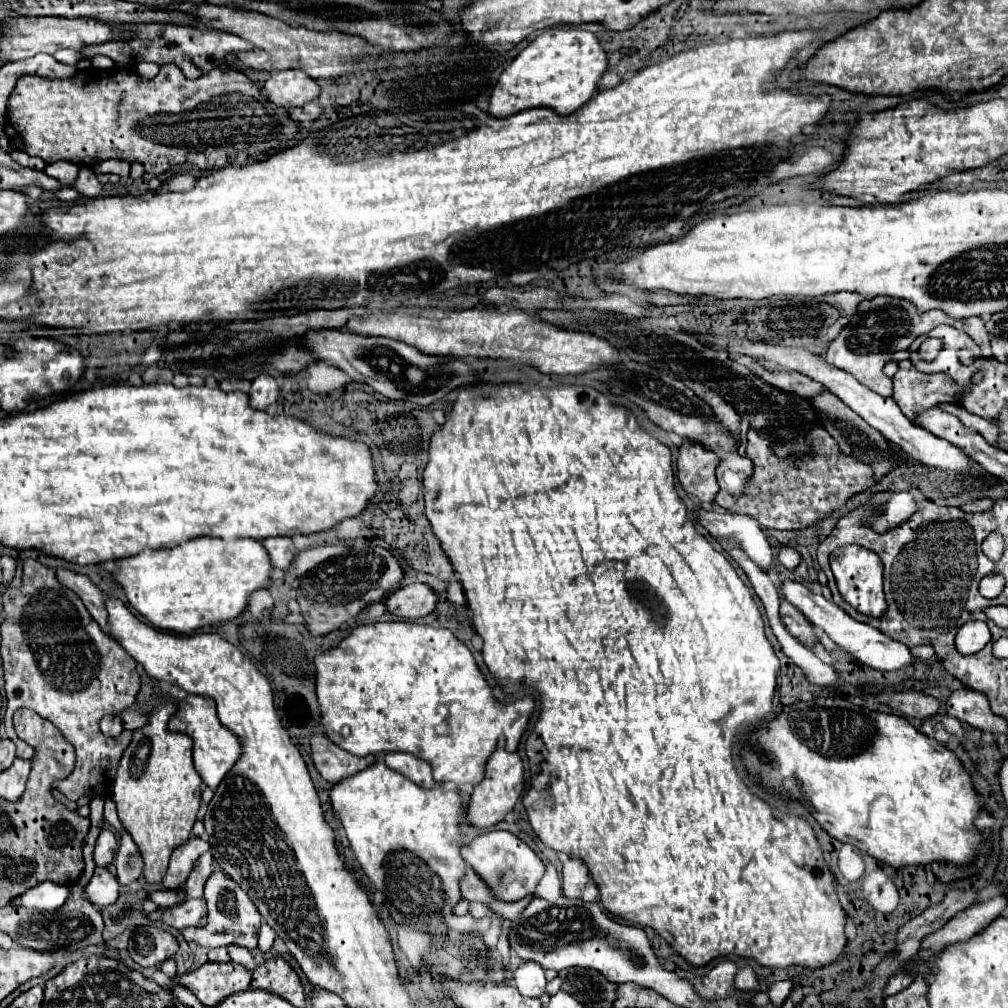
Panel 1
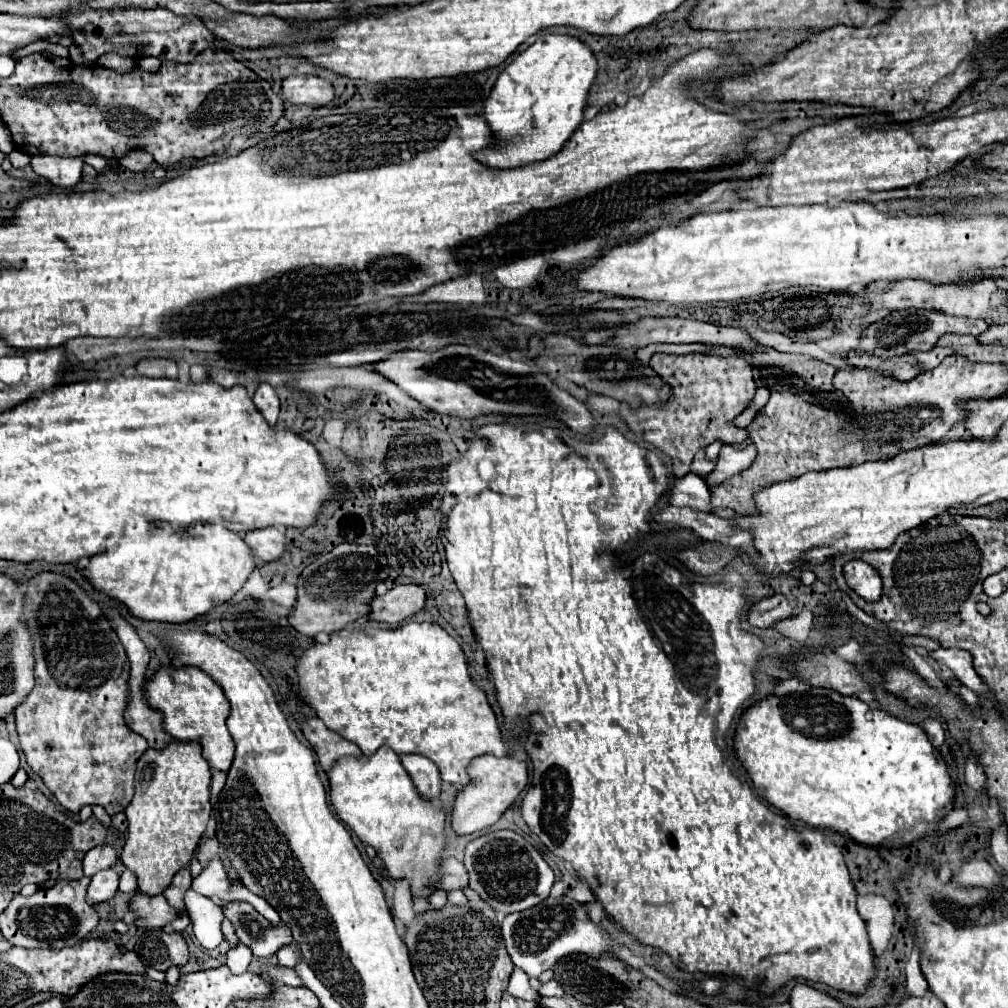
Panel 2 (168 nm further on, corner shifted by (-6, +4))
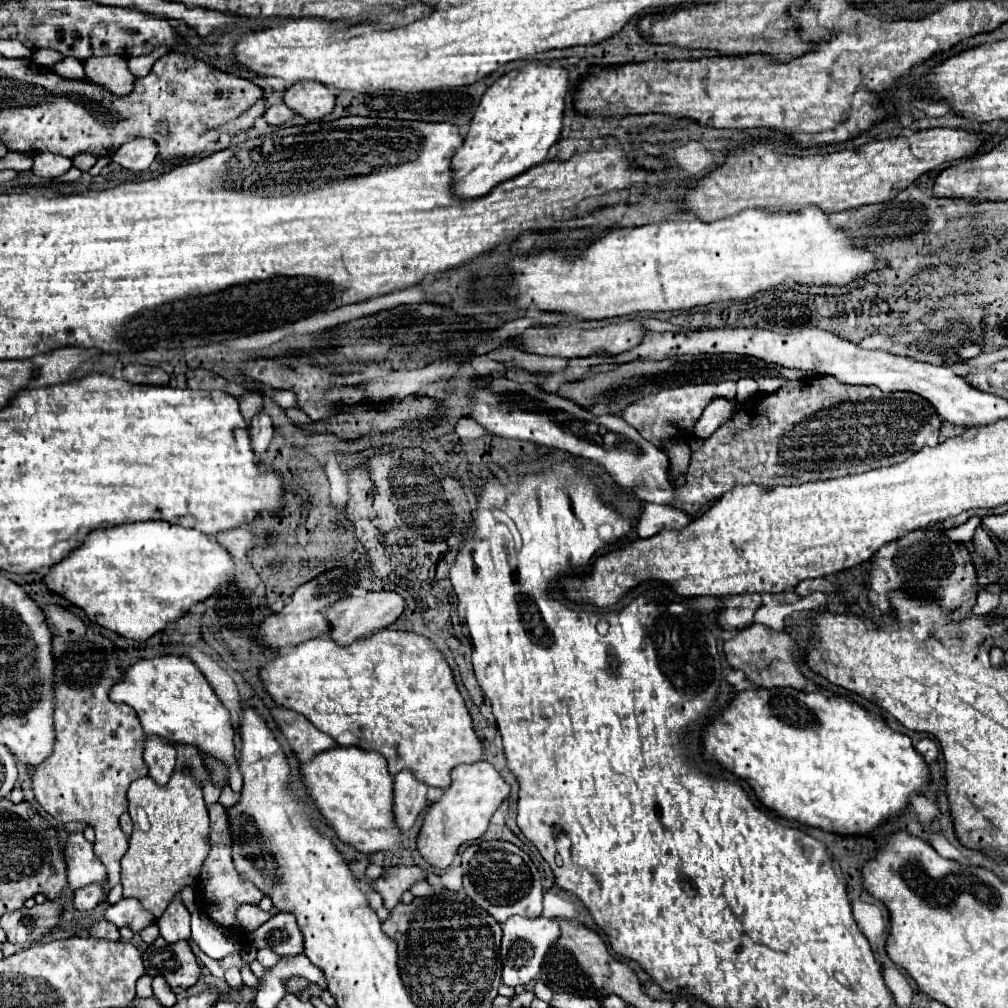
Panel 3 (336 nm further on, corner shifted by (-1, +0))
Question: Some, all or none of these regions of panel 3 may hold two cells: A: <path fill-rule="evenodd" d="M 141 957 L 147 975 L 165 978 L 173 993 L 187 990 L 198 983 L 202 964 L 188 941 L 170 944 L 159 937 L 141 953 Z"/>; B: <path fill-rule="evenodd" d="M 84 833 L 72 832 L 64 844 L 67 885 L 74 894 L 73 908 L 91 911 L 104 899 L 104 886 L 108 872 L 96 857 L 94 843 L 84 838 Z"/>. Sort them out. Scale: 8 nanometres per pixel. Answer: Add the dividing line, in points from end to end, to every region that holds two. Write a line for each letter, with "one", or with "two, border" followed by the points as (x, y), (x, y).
A: one
B: two, border (103, 886), (101, 884), (85, 885), (74, 891)

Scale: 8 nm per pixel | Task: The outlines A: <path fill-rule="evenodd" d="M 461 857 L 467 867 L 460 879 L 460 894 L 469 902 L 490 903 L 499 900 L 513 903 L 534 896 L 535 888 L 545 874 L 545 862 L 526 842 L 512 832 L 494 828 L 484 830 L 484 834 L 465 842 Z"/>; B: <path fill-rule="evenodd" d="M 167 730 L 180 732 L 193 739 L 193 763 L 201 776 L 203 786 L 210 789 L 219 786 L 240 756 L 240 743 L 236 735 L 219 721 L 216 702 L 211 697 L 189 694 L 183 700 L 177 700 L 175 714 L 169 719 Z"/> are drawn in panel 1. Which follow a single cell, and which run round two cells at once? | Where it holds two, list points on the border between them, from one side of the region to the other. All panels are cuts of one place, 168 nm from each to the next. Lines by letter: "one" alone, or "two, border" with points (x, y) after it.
A: two, border (467, 866), (488, 887), (496, 899)
B: one

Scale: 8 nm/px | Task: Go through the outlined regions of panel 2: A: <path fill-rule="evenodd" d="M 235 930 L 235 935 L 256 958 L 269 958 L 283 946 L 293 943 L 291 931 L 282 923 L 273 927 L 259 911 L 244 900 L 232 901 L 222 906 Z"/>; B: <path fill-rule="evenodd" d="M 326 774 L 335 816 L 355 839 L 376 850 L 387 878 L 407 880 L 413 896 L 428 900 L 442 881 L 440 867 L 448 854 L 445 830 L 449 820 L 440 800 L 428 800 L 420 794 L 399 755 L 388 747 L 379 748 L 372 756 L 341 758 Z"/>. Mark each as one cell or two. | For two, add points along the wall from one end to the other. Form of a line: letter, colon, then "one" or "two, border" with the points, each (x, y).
A: one
B: one

